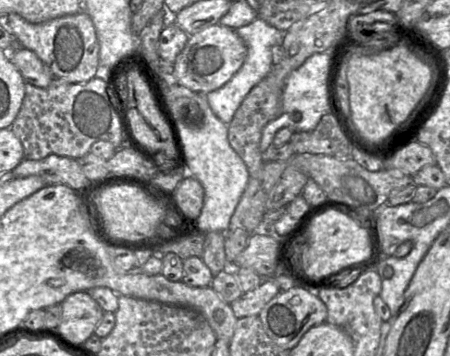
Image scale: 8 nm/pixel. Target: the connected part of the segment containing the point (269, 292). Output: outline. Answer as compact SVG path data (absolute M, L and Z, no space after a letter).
M263 279L261 284L230 303L230 307L237 319L258 316L262 308L276 295L280 289L269 279Z

